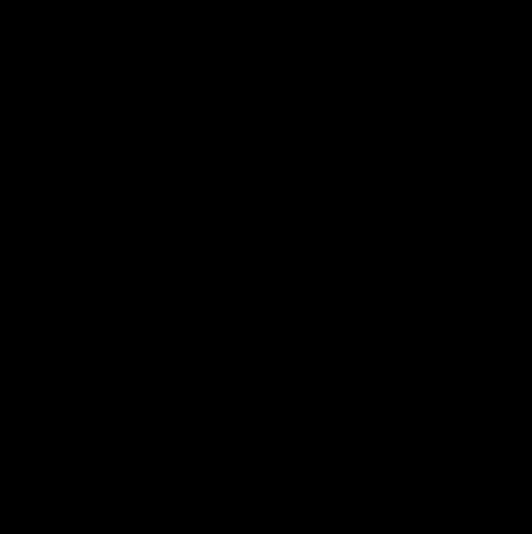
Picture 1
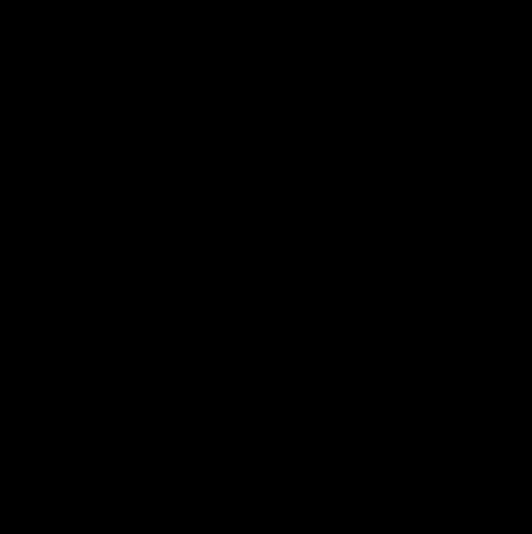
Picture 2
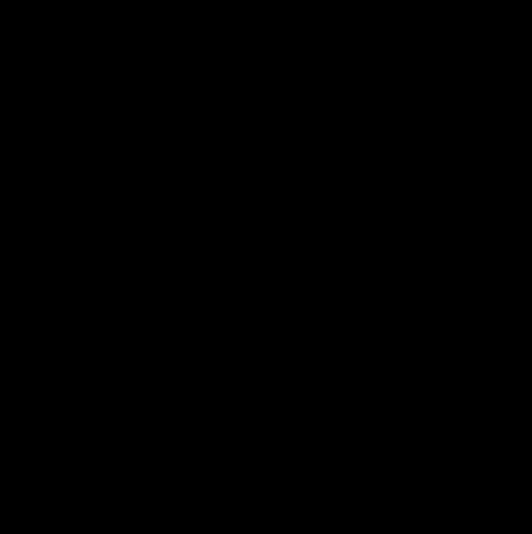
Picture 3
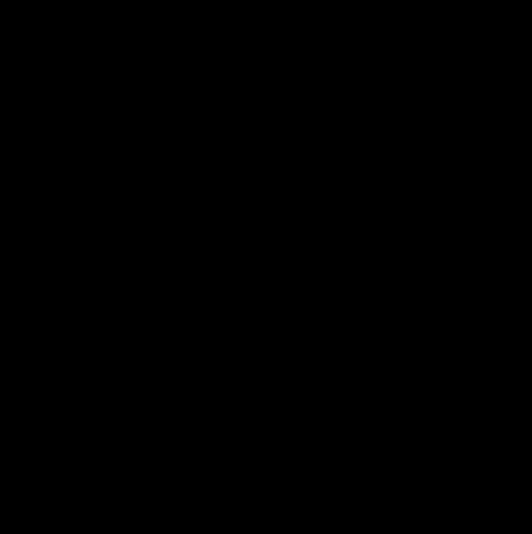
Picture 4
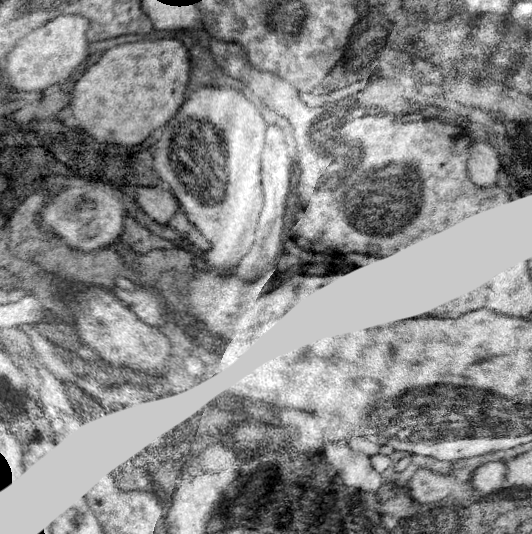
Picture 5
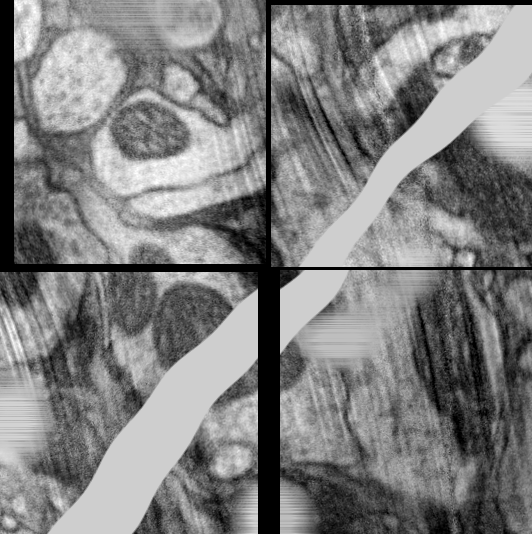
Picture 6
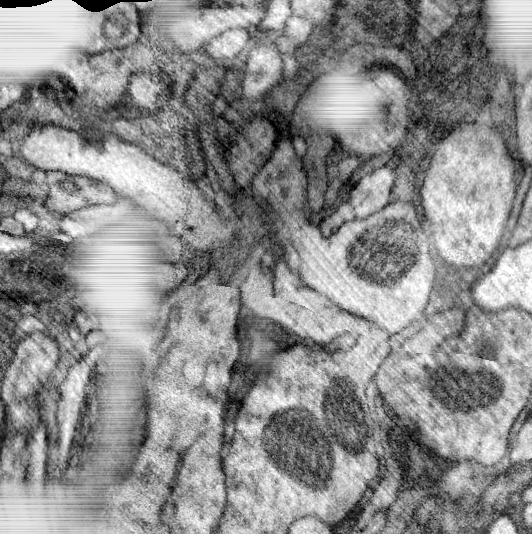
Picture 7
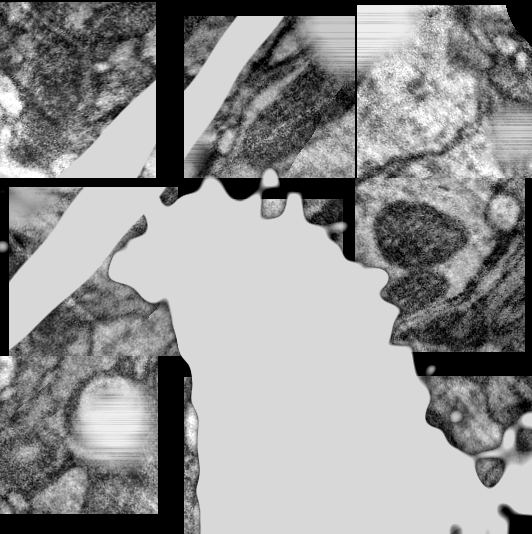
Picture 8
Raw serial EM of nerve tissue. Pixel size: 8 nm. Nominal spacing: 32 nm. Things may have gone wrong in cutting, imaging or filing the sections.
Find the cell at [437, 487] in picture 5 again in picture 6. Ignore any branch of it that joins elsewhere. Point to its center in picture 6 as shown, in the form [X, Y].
[524, 300]

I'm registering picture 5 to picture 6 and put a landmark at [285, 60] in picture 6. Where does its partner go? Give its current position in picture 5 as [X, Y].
[142, 323]

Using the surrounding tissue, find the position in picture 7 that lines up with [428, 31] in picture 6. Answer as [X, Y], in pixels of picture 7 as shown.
[108, 159]

